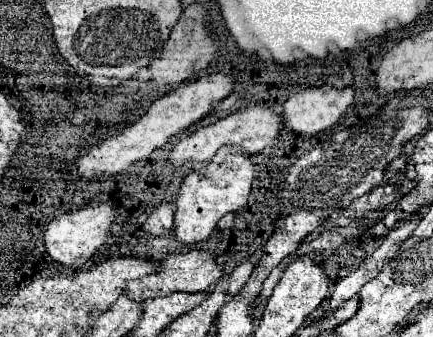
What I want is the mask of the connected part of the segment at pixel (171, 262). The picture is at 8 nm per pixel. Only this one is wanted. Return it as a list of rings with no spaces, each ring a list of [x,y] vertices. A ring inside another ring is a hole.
[[[191,250],[187,254],[169,254],[165,260],[159,262],[159,270],[151,272],[149,276],[127,282],[123,294],[139,302],[139,300],[155,298],[155,296],[169,296],[171,292],[209,292],[219,282],[221,276],[223,276],[221,264],[207,250]]]

